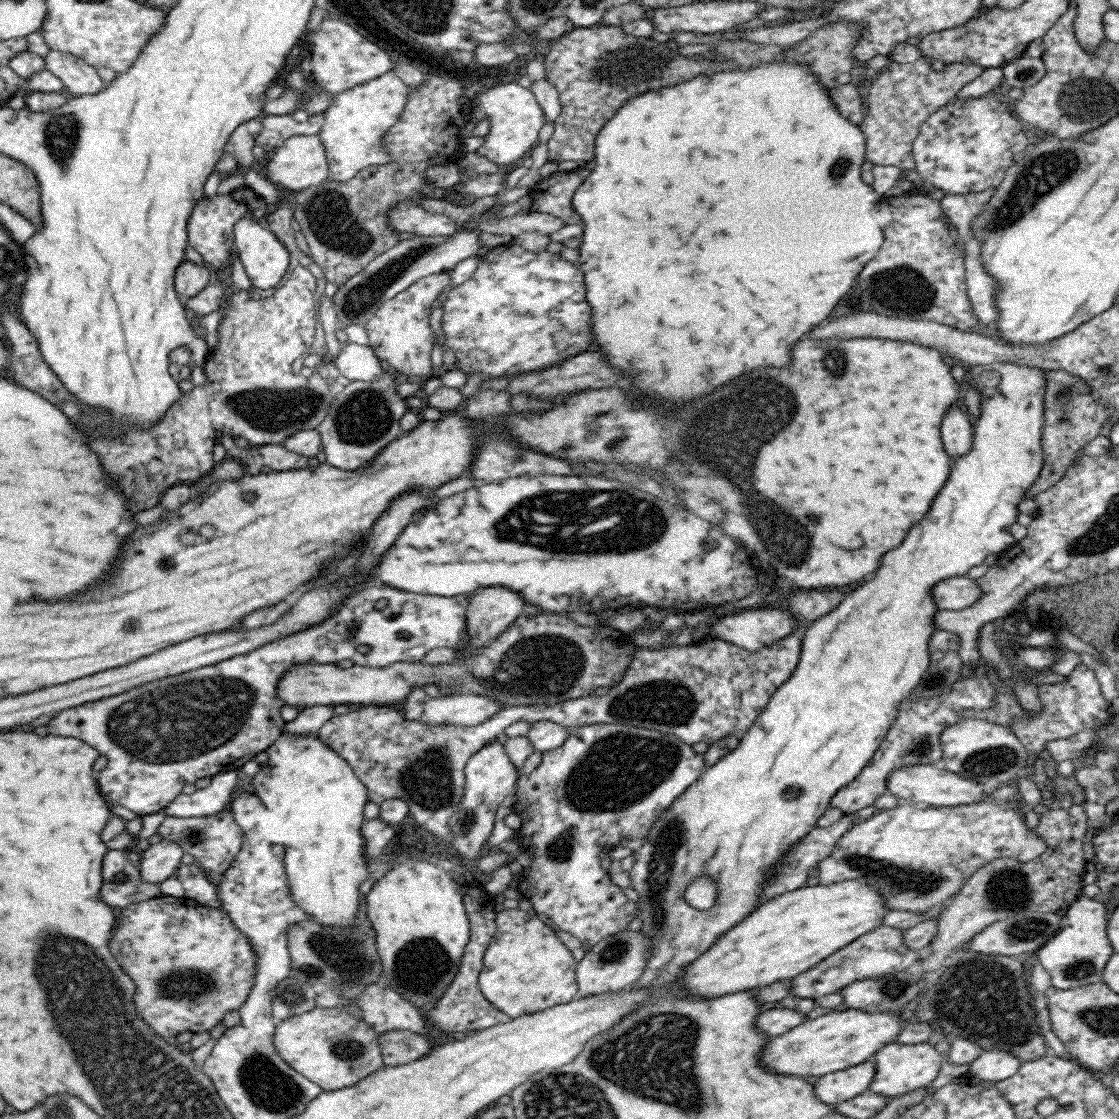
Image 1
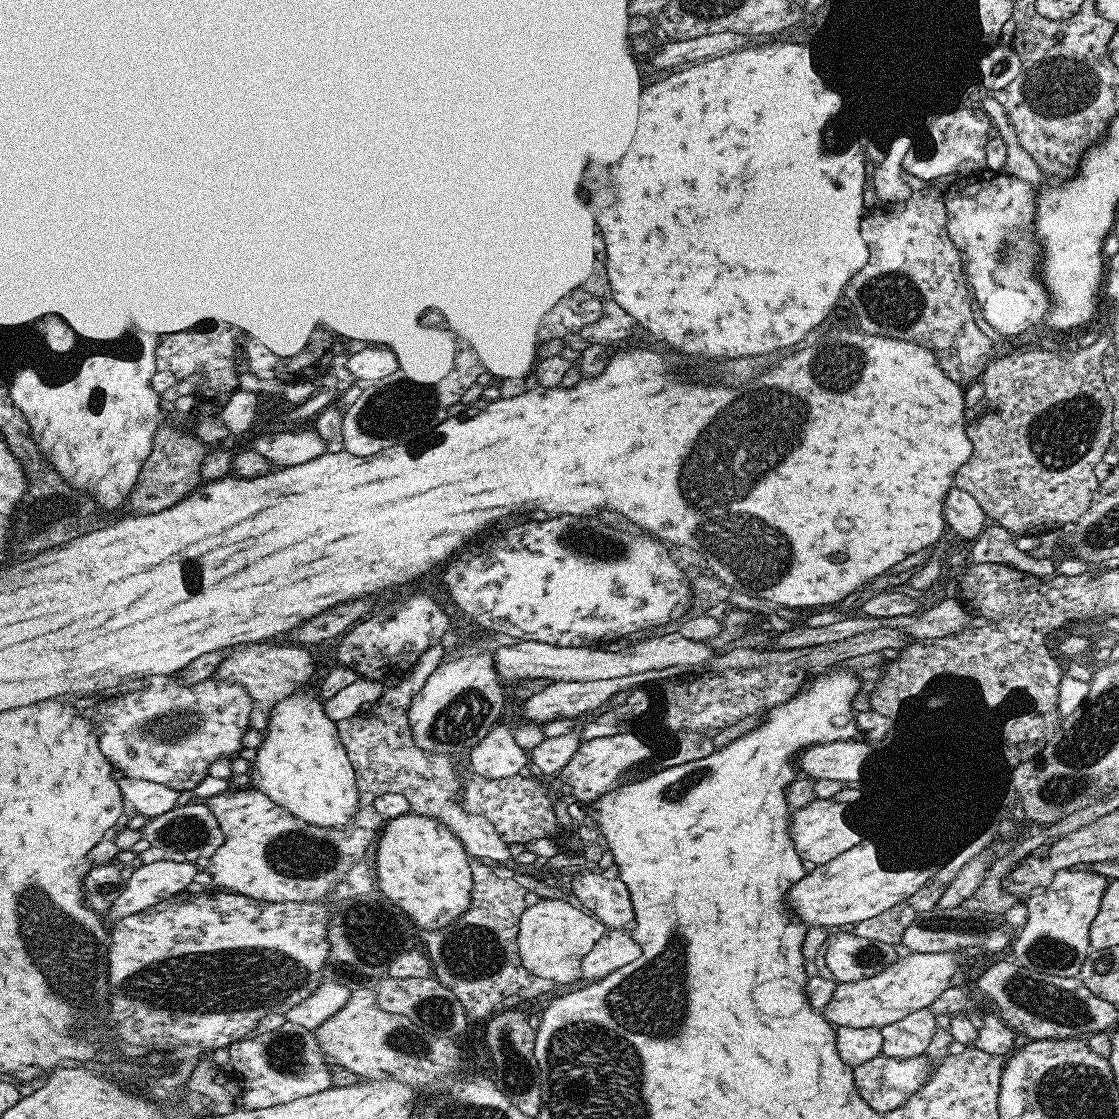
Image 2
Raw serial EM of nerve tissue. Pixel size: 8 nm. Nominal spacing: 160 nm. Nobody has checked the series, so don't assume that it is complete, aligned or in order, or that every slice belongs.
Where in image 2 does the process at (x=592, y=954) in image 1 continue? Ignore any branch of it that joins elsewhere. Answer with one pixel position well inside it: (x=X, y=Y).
(x=616, y=949)

